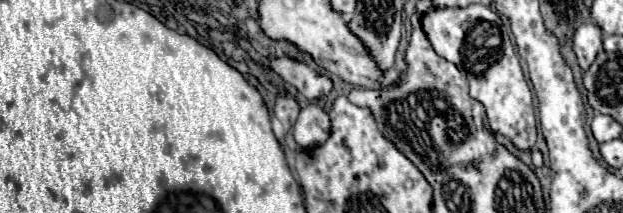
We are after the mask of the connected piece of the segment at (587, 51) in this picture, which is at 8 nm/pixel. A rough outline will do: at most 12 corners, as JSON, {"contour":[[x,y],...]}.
{"contour":[[581,24],[573,36],[573,52],[581,70],[601,50],[601,28]]}

